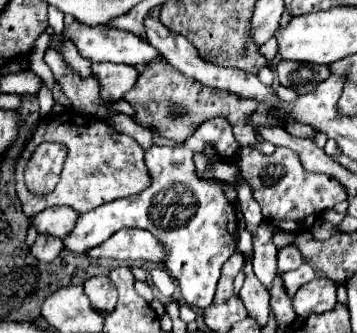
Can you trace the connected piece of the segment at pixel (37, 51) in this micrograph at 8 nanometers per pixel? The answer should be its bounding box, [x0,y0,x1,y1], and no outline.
[29,32,56,89]

